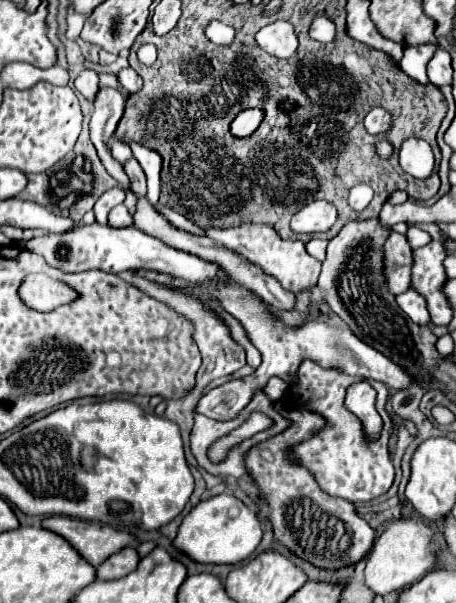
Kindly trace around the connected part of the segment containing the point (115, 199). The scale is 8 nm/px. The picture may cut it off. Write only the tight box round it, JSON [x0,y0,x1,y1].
[94,186,126,224]

